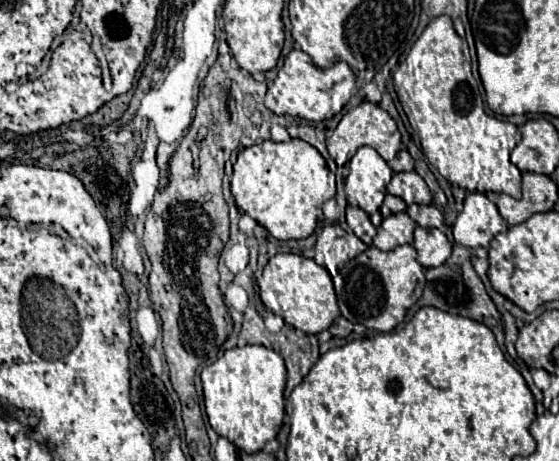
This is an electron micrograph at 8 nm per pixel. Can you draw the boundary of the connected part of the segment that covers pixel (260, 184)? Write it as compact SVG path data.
M290 139L286 143L260 141L238 155L238 161L234 163L234 173L232 173L232 195L236 199L238 209L250 215L252 219L256 219L264 229L268 229L272 237L280 241L306 239L314 233L314 229L325 218L321 209L324 201L336 195L336 176L330 169L326 171L324 157L310 143L302 139Z

